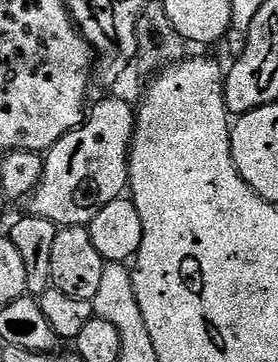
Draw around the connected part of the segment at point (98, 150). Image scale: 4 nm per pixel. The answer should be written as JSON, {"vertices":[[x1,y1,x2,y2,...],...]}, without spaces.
{"vertices":[[120,98,102,100,92,108,79,127,61,136,45,153,42,178,25,201,25,211,29,215,50,220,64,228,88,226,108,202,123,199,130,182,135,109]]}

